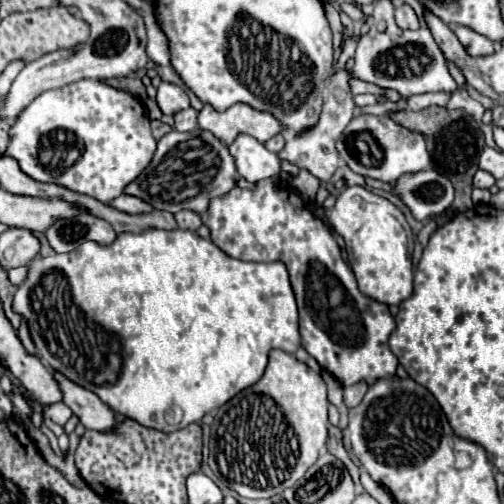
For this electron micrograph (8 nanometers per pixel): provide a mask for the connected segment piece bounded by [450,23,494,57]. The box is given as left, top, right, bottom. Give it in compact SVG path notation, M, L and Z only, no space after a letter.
M454 23L450 25L450 29L460 39L460 43L468 51L468 55L484 57L484 55L492 55L494 53L494 43L490 39L486 39L484 35L476 33L476 31L470 31L470 29L462 27L462 25L454 25Z

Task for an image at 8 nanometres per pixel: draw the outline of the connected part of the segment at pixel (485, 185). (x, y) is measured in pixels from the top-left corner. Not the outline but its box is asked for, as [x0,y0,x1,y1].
[472,171,496,189]

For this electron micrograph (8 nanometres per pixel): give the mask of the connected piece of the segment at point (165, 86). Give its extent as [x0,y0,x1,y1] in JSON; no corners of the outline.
[156,83,190,115]

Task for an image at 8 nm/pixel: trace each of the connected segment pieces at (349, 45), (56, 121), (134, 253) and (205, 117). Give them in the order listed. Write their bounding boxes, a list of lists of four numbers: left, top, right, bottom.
[[336,37,358,69],[4,79,156,203],[12,229,300,431],[198,103,284,145]]

